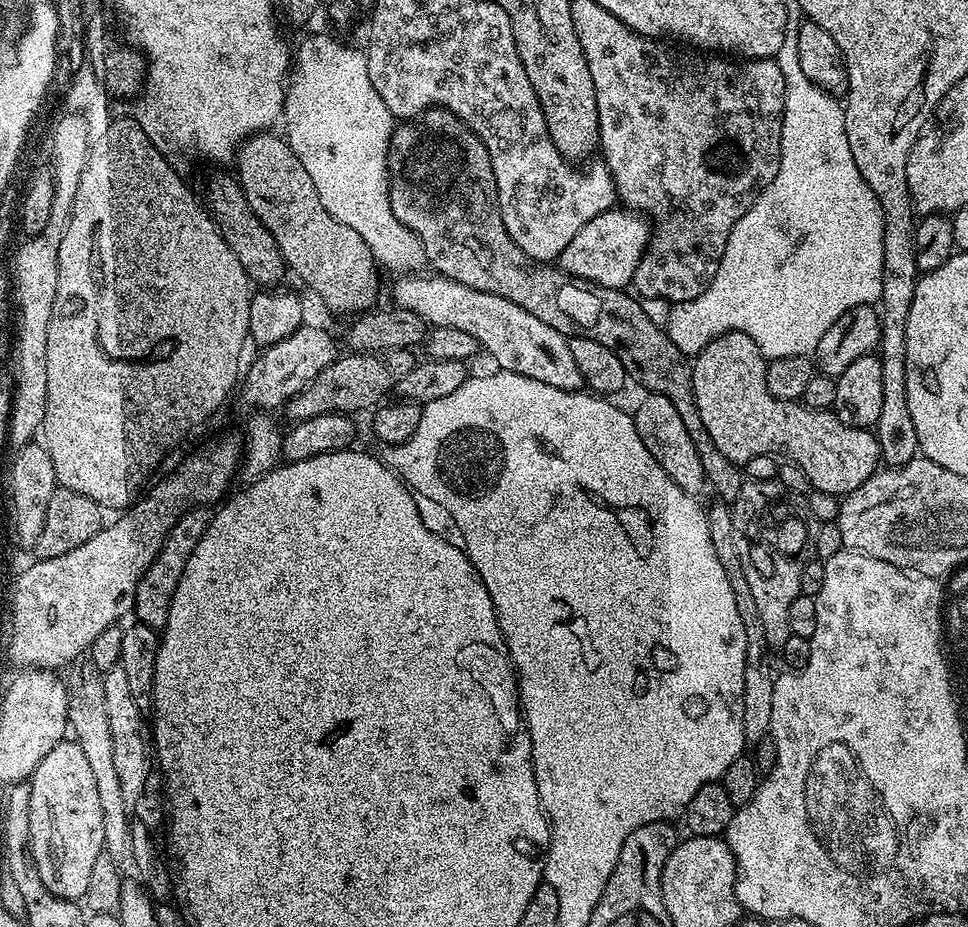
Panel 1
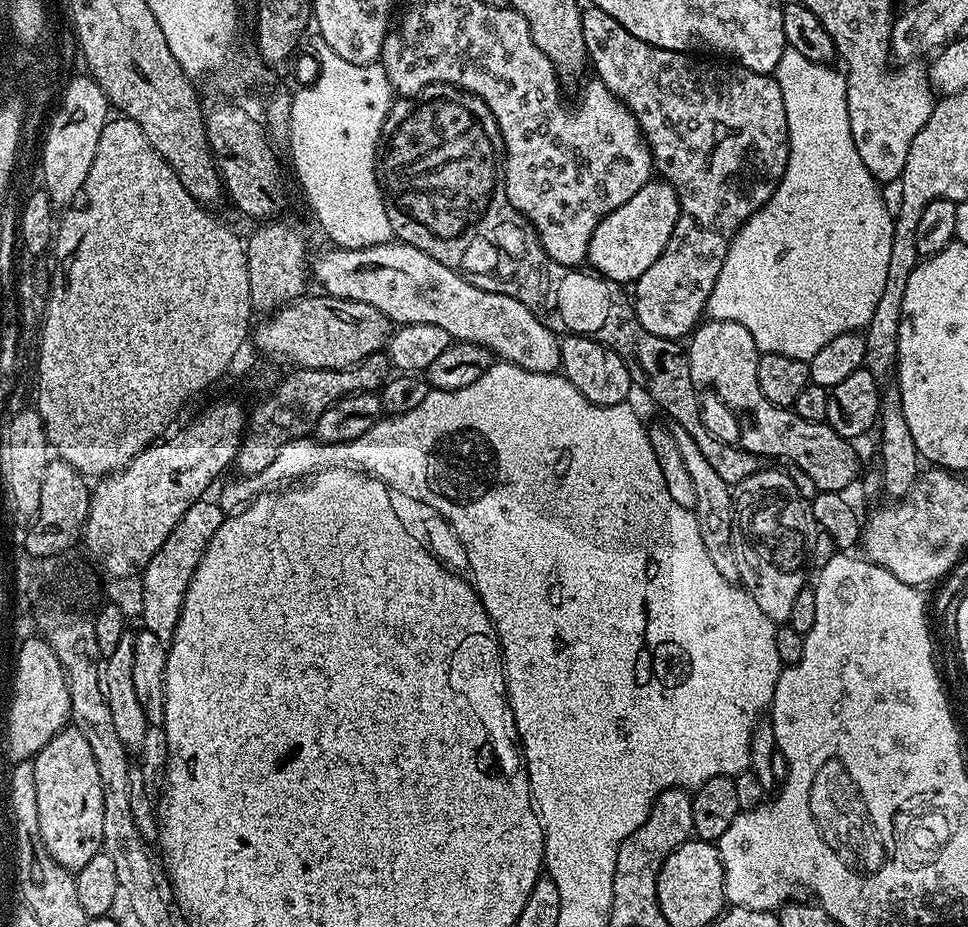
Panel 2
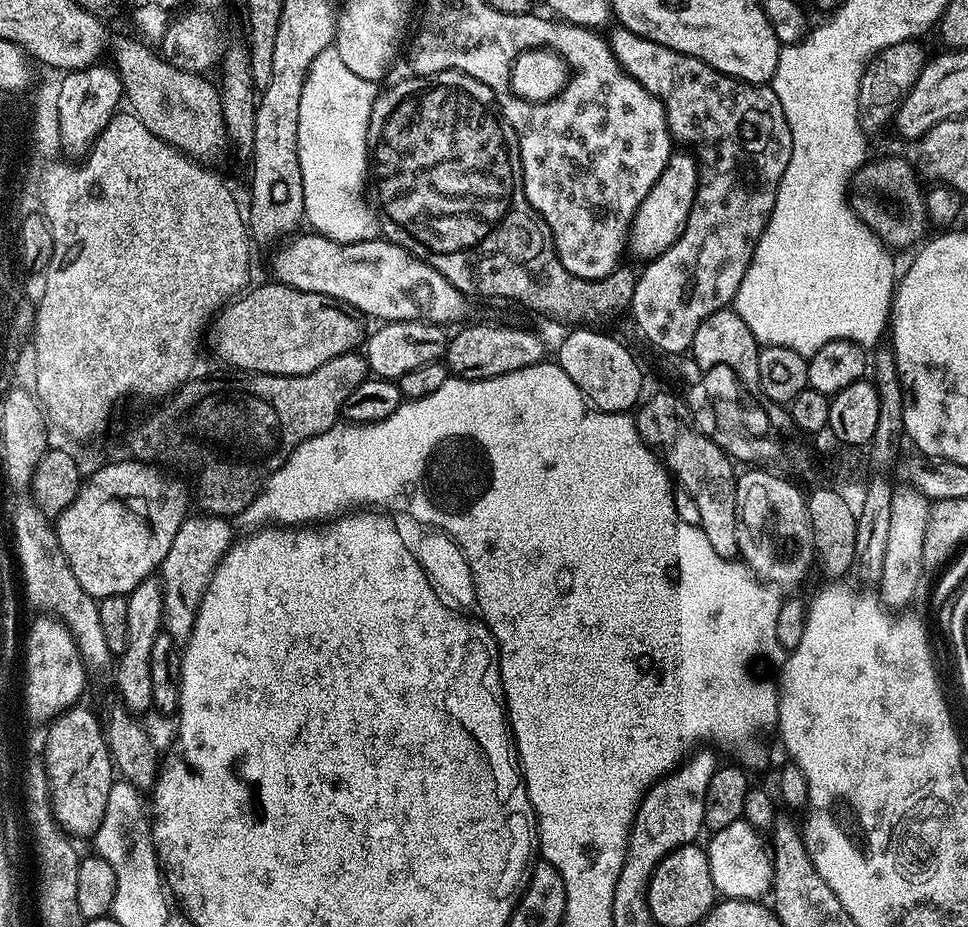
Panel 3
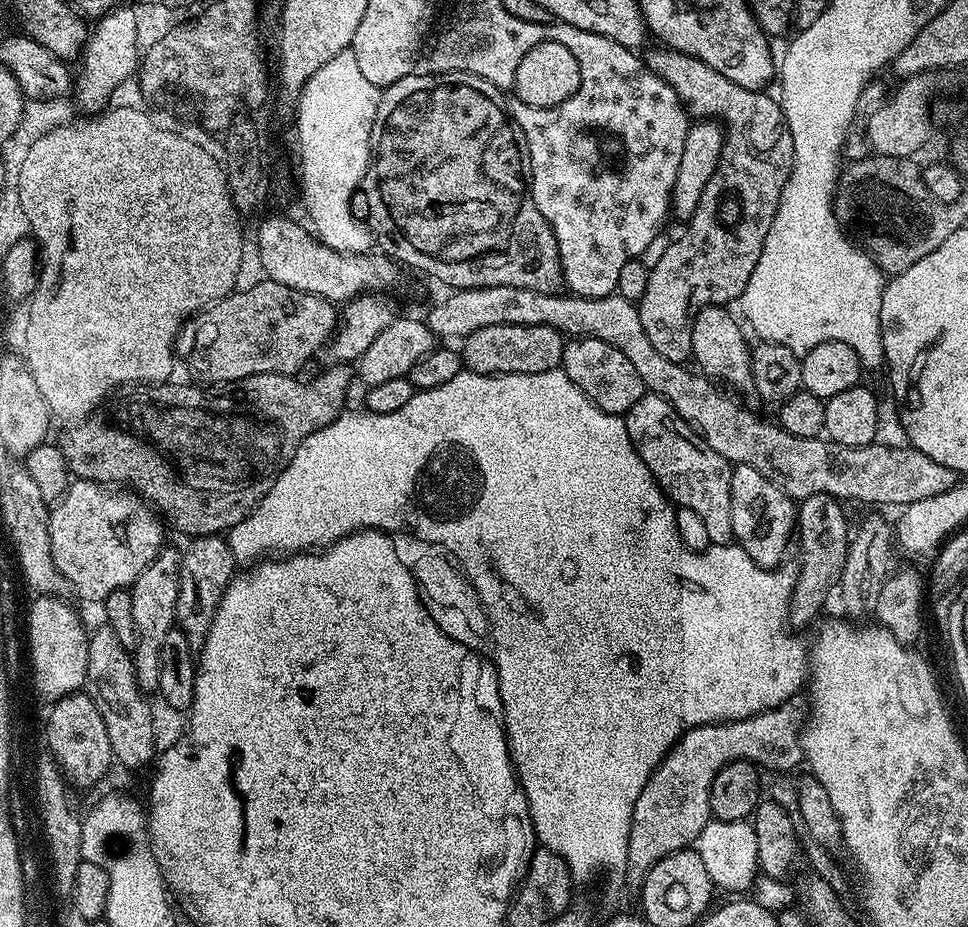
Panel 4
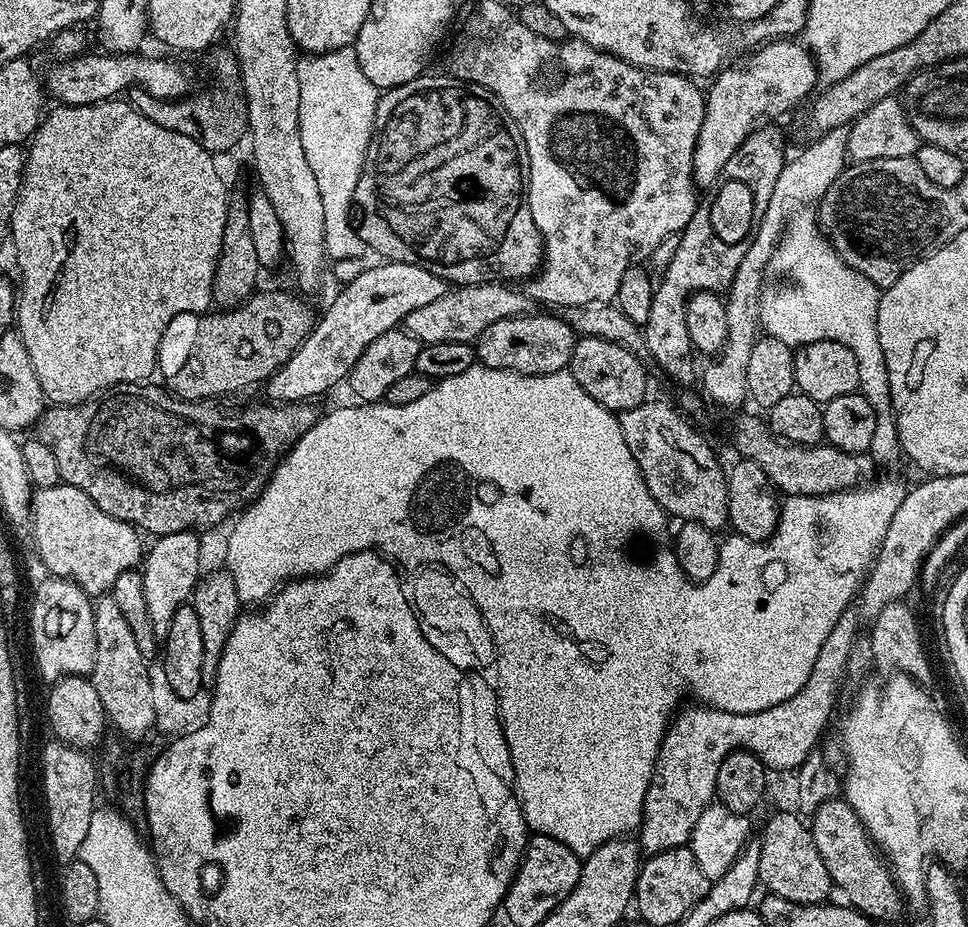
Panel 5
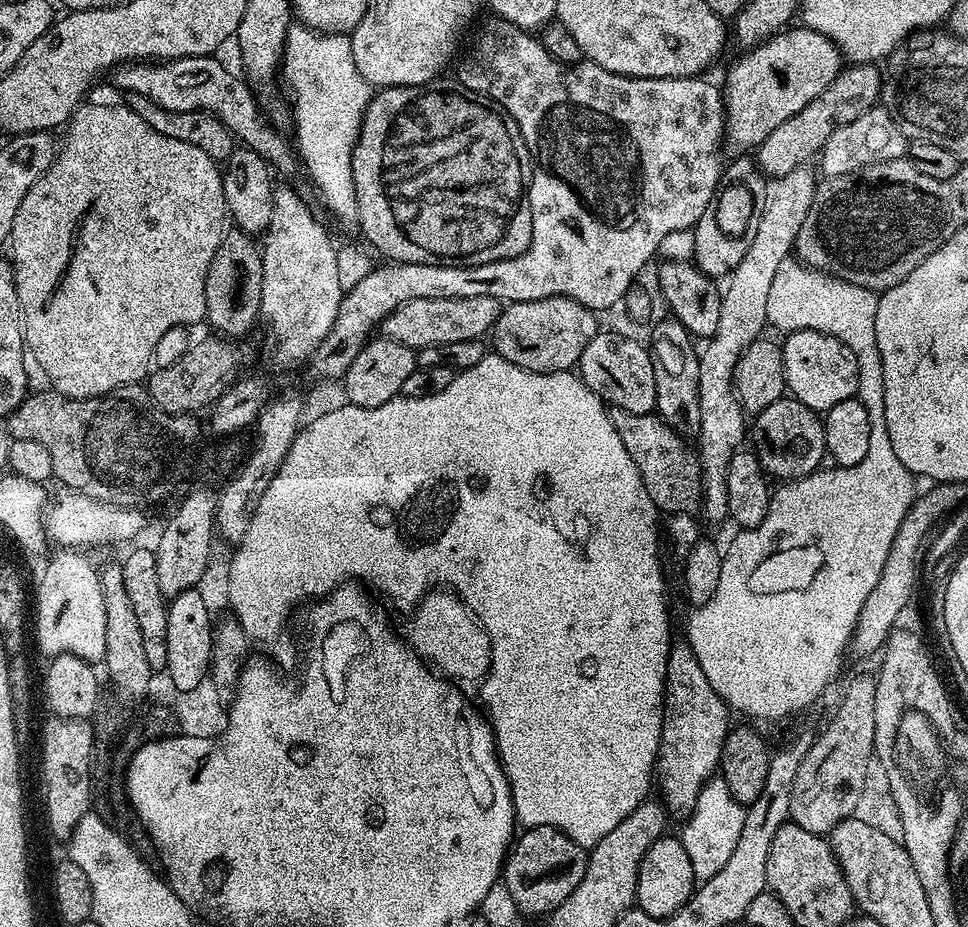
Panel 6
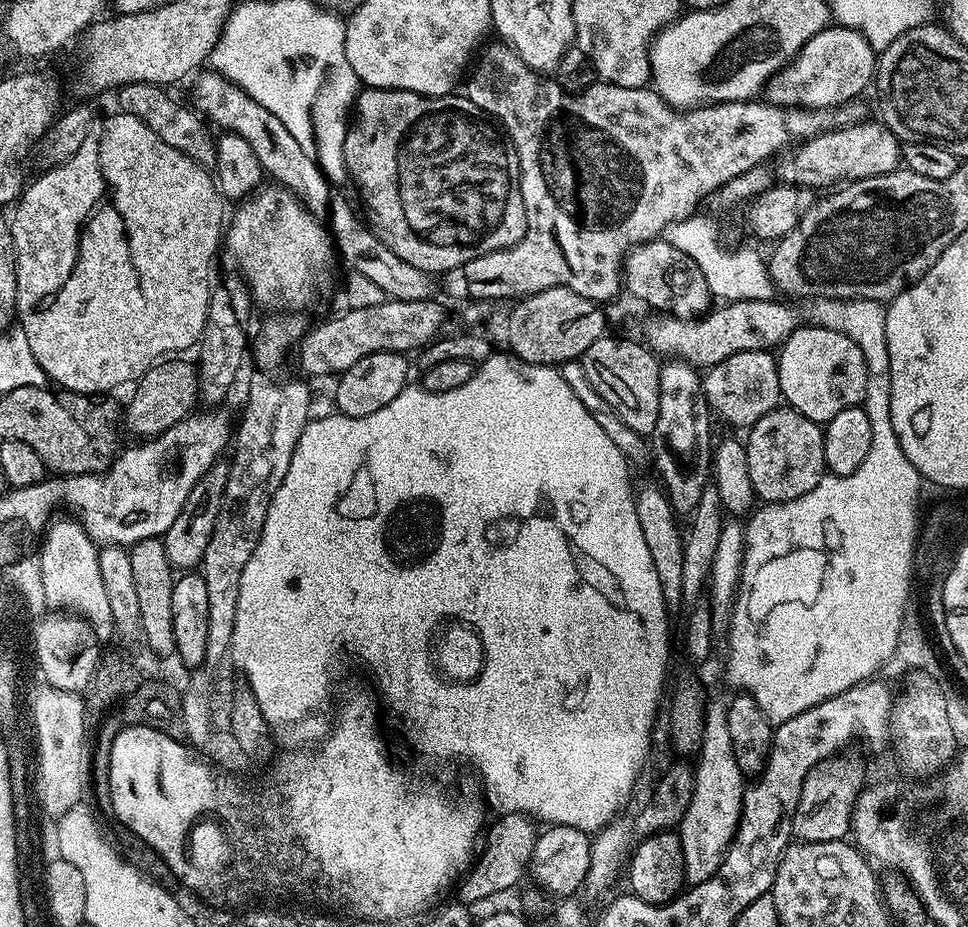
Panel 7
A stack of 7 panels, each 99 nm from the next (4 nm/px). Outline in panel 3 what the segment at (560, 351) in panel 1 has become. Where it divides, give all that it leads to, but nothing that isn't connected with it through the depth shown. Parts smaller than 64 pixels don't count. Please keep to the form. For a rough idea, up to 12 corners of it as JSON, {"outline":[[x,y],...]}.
{"outline":[[383,238],[289,239],[275,279],[380,322],[449,326],[469,297]]}

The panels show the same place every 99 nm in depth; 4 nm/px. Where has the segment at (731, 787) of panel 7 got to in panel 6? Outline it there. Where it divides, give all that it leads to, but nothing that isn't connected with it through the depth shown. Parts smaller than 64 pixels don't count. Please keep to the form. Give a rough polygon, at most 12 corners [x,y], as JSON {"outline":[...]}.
{"outline":[[724,779],[704,785],[682,833],[697,881],[742,838],[745,805]]}

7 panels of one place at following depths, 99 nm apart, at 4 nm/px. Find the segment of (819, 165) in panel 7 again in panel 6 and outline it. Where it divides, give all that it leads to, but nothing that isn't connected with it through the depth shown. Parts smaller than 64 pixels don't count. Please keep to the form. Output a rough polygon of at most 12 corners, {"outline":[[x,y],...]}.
{"outline":[[877,106],[820,149],[825,177],[903,160],[909,143]]}

